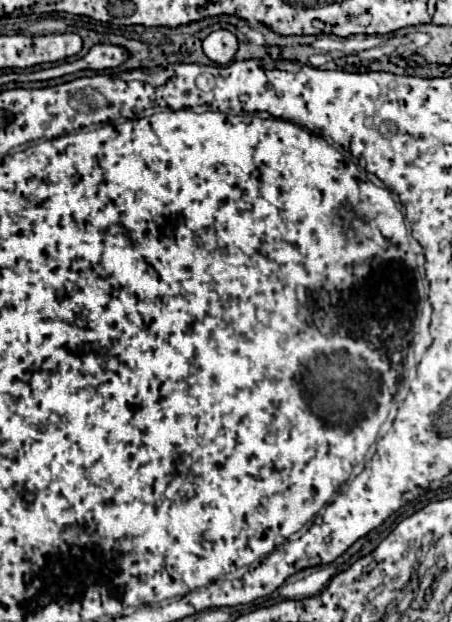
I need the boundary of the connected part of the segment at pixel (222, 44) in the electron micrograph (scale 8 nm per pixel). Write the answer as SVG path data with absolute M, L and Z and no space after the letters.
M229 30L211 32L207 36L207 40L203 40L203 50L207 52L207 58L213 60L215 64L221 64L221 66L233 62L237 48L239 48L237 38Z

